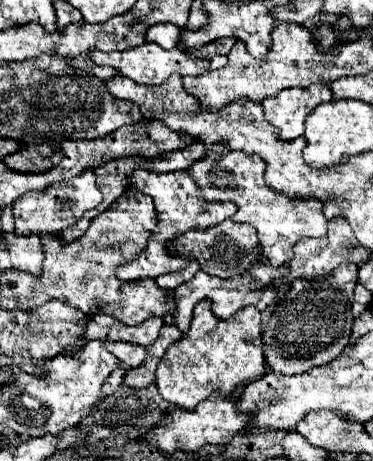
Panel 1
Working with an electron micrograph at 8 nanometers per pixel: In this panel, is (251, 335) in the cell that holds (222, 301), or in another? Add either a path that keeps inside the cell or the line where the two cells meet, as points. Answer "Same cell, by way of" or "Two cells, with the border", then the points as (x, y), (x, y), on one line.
Two cells, with the border (195, 306), (201, 300), (208, 299), (212, 303), (213, 314), (221, 320), (229, 319), (235, 312), (247, 306), (255, 306), (255, 308), (261, 311)

